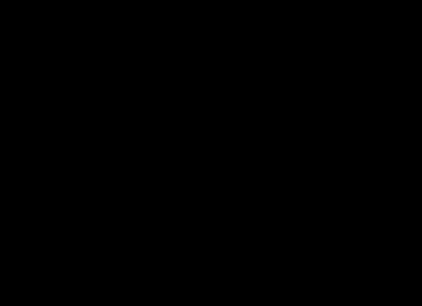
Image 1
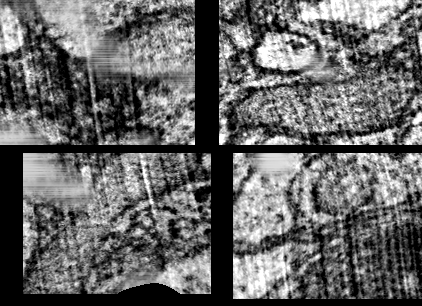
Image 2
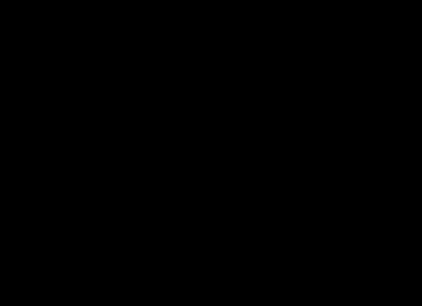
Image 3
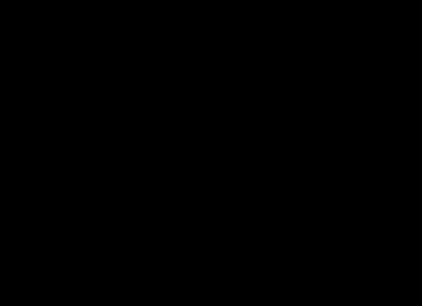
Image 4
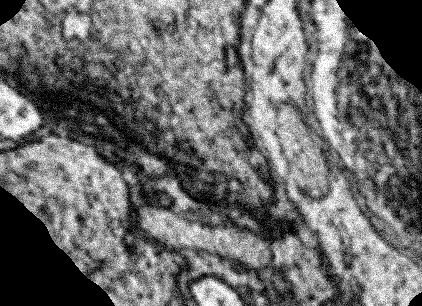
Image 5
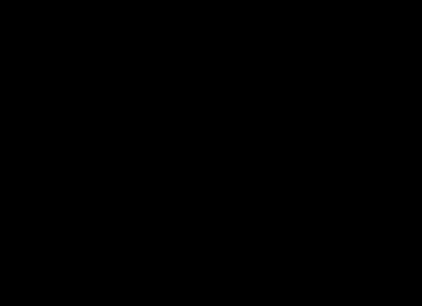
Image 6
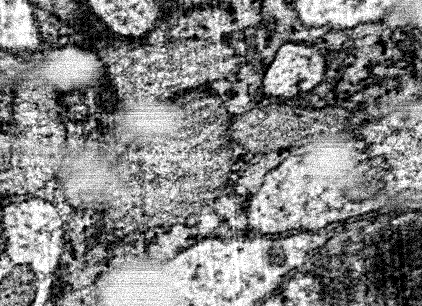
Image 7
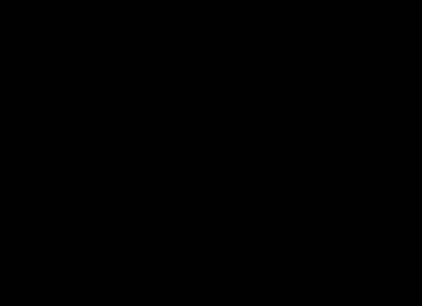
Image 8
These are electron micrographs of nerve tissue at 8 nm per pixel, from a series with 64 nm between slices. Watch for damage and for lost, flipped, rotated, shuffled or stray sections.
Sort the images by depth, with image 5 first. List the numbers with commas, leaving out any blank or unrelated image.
5, 2, 7

